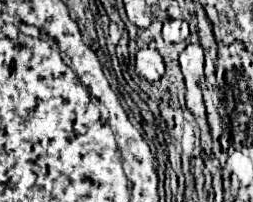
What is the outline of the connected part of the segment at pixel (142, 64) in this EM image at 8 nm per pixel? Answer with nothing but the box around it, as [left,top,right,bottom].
[135,48,165,82]

